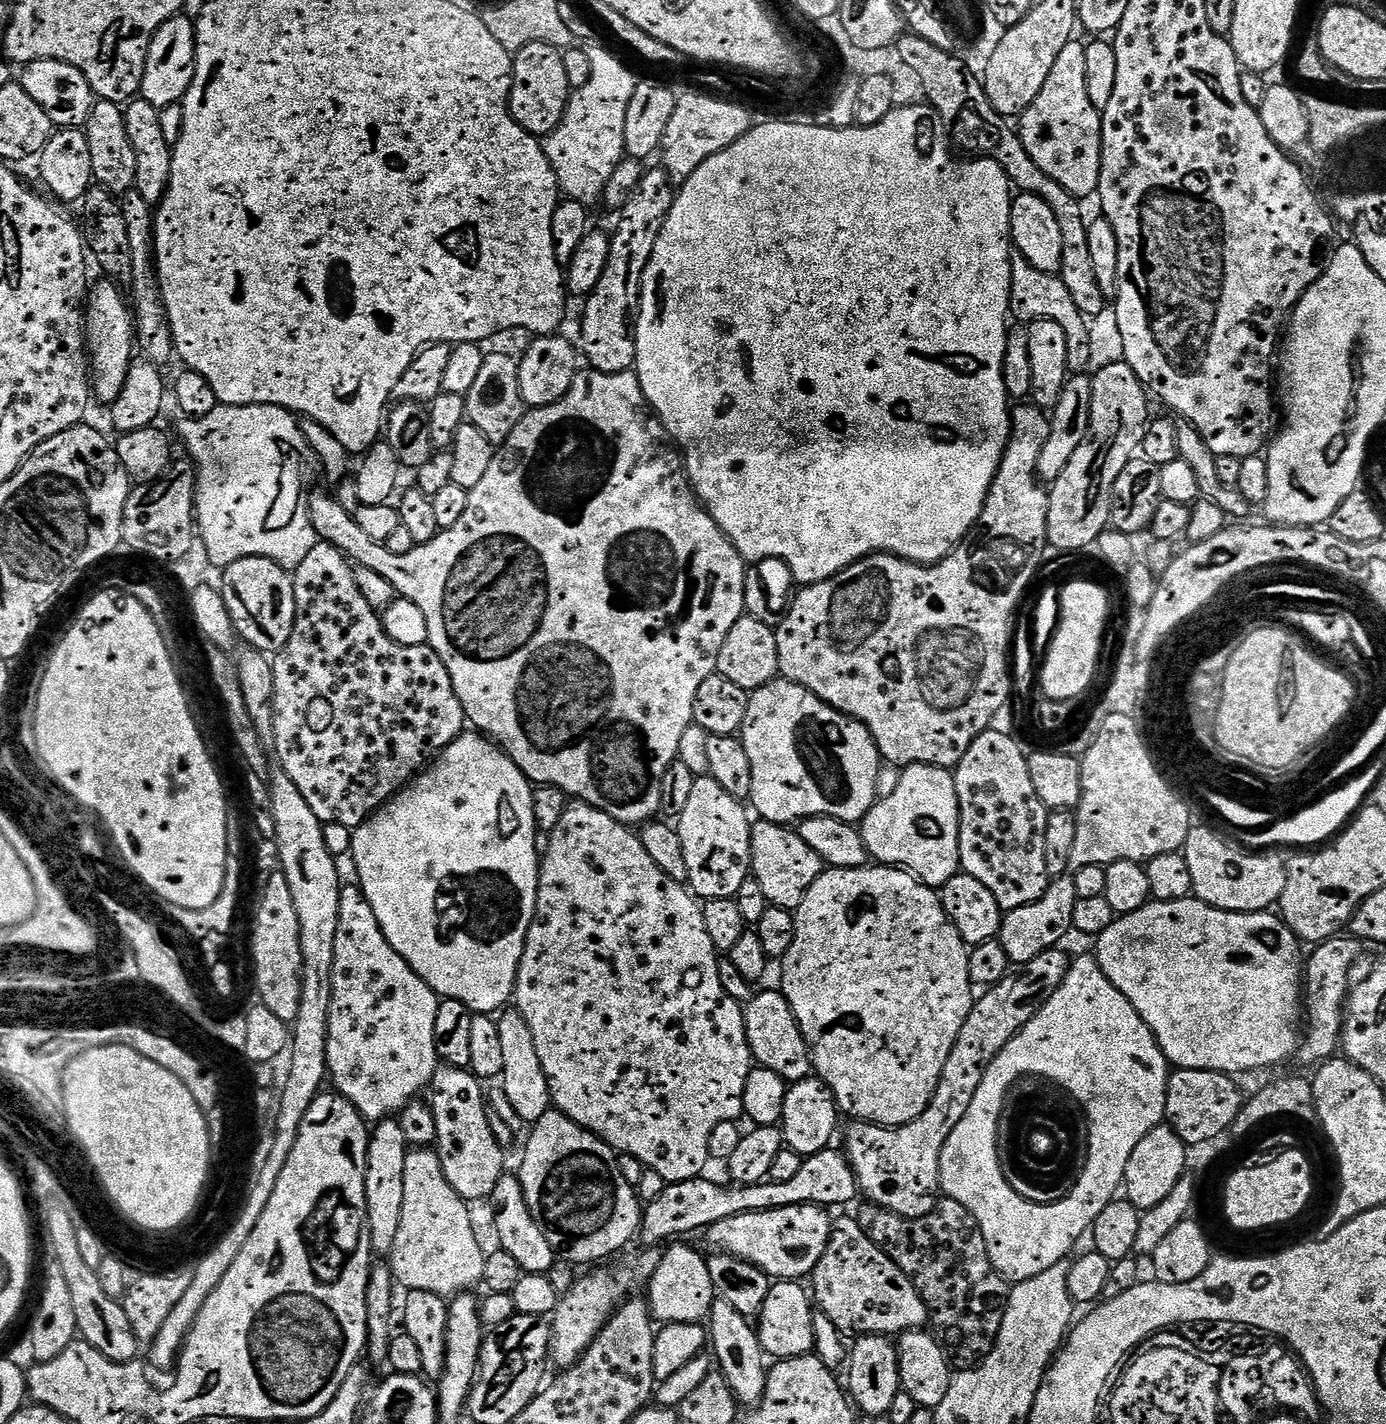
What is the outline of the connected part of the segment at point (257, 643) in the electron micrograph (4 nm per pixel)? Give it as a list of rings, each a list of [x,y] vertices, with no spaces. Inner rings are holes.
[[[261,556],[242,558],[223,569],[222,591],[226,610],[230,610],[232,624],[237,637],[247,647],[257,652],[275,654],[280,652],[294,630],[296,607],[294,606],[294,586],[289,569],[273,560]]]

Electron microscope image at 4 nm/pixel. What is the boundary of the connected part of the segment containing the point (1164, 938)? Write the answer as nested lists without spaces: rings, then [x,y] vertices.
[[[1195,898],[1179,900],[1178,902],[1162,902],[1161,900],[1149,902],[1146,906],[1142,906],[1138,910],[1134,910],[1130,914],[1126,914],[1117,918],[1110,927],[1095,937],[1094,955],[1098,966],[1102,970],[1102,974],[1106,974],[1106,978],[1110,978],[1110,982],[1114,982],[1114,986],[1118,986],[1118,990],[1122,990],[1122,994],[1126,994],[1126,998],[1130,1002],[1130,1006],[1134,1006],[1134,1010],[1138,1010],[1138,1014],[1142,1018],[1142,1022],[1146,1022],[1146,1026],[1150,1026],[1150,1030],[1154,1034],[1154,1038],[1158,1042],[1160,1049],[1164,1051],[1164,1057],[1168,1059],[1169,1065],[1176,1068],[1193,1068],[1194,1070],[1214,1070],[1215,1072],[1226,1072],[1229,1074],[1237,1074],[1236,1072],[1252,1072],[1255,1068],[1272,1068],[1275,1064],[1280,1064],[1283,1060],[1288,1060],[1297,1055],[1298,1045],[1302,1039],[1302,956],[1300,960],[1301,941],[1297,940],[1295,934],[1288,929],[1287,924],[1280,919],[1279,915],[1267,912],[1227,912],[1226,910],[1218,910],[1212,908],[1208,904]]]

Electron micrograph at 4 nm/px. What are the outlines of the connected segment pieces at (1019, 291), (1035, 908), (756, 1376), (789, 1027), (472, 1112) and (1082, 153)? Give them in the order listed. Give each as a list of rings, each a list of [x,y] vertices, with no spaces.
[[[1019,254],[1013,255],[1010,262],[1010,306],[1011,319],[1027,326],[1034,320],[1058,322],[1066,332],[1066,362],[1069,373],[1084,374],[1090,368],[1090,337],[1087,334],[1085,316],[1074,304],[1066,282],[1061,275],[1054,272],[1043,272],[1030,266],[1026,258]]]
[[[1072,874],[1055,877],[1048,889],[1038,898],[1038,902],[1030,902],[1026,906],[1018,906],[1005,912],[998,939],[1002,942],[1002,950],[1006,950],[1013,965],[1019,966],[1026,962],[1034,962],[1038,954],[1063,945],[1064,935],[1073,931],[1072,915],[1077,897],[1075,878]]]
[[[719,1298],[712,1301],[712,1311],[708,1313],[706,1321],[707,1331],[710,1333],[710,1352],[718,1363],[718,1370],[726,1378],[732,1392],[741,1405],[755,1406],[759,1404],[768,1381],[769,1365],[764,1364],[766,1353],[760,1341],[759,1331],[753,1321],[747,1316],[738,1314],[730,1302]]]
[[[757,991],[744,1008],[744,1025],[746,1038],[752,1051],[753,1061],[766,1070],[774,1070],[785,1082],[809,1079],[813,1075],[812,1054],[808,1051],[808,1043],[794,1018],[794,1010],[790,1010],[790,1002],[783,992]]]
[[[442,1064],[437,1068],[430,1085],[432,1098],[430,1105],[435,1114],[437,1128],[437,1147],[440,1154],[440,1161],[443,1166],[443,1173],[446,1174],[447,1181],[450,1182],[456,1193],[466,1201],[491,1197],[495,1186],[505,1175],[504,1152],[505,1149],[496,1136],[490,1122],[491,1115],[488,1111],[488,1100],[486,1092],[484,1096],[483,1083],[471,1073],[469,1069],[454,1068]]]
[[[1073,38],[1066,46],[1062,46],[1062,54],[1054,61],[1054,66],[1046,78],[1046,86],[1042,86],[1038,98],[1030,102],[1030,106],[1019,117],[1018,133],[1030,158],[1044,171],[1050,179],[1058,182],[1072,196],[1085,198],[1095,197],[1100,187],[1100,171],[1102,170],[1102,122],[1101,109],[1090,102],[1090,94],[1086,91],[1086,50],[1079,39]]]

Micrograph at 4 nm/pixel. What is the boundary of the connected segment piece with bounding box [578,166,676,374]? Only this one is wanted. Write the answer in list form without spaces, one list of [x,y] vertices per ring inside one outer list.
[[[649,167],[642,182],[630,194],[626,206],[619,209],[620,221],[610,232],[610,258],[606,258],[606,270],[598,278],[598,286],[583,301],[584,317],[580,320],[579,351],[588,359],[587,367],[593,372],[618,374],[633,371],[636,362],[636,334],[634,313],[640,306],[640,287],[646,274],[646,266],[658,246],[658,234],[676,201],[672,180],[663,167]]]

